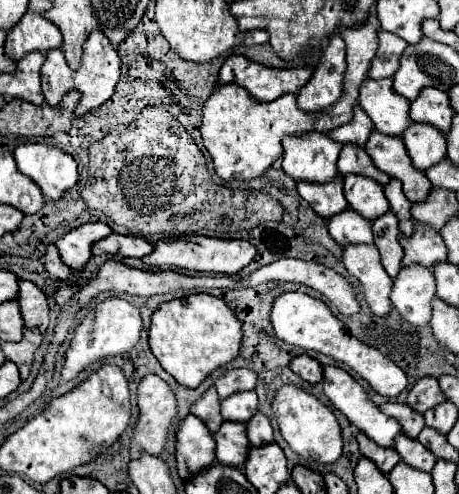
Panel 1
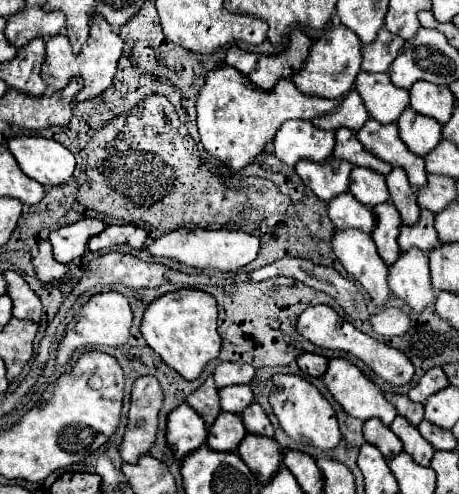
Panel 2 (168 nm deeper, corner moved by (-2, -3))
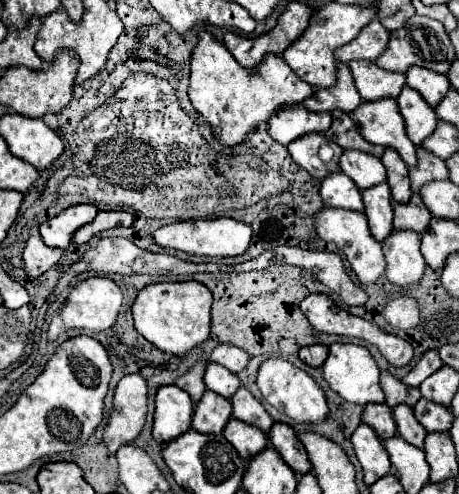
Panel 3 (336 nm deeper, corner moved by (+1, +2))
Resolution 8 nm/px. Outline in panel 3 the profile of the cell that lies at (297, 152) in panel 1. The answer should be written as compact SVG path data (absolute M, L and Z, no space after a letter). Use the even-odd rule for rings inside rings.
M298 104L298 106L278 110L268 120L268 134L282 146L288 146L290 142L306 134L326 132L330 128L330 122L332 122L330 112L314 114L314 112L308 112L302 104Z

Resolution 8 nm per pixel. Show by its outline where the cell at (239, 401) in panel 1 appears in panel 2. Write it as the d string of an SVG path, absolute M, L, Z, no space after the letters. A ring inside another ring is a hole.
M229 385L219 389L219 397L223 411L241 413L253 401L253 391L249 385Z

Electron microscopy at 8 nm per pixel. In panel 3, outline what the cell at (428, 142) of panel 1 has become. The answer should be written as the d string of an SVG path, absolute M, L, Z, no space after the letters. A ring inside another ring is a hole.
M404 86L400 96L396 98L398 102L398 108L400 108L400 114L404 118L404 126L406 126L406 134L408 138L420 146L422 140L426 140L434 130L436 130L436 124L438 124L438 116L434 114L434 110L422 100L422 96Z

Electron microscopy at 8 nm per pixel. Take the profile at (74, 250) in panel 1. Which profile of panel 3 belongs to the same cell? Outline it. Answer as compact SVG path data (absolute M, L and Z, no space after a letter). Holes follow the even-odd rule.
M76 204L64 212L60 212L58 216L54 216L52 220L40 224L40 234L42 240L46 242L46 246L52 248L62 248L66 250L72 242L72 236L78 228L82 228L84 224L90 224L98 214L98 208L92 204Z

